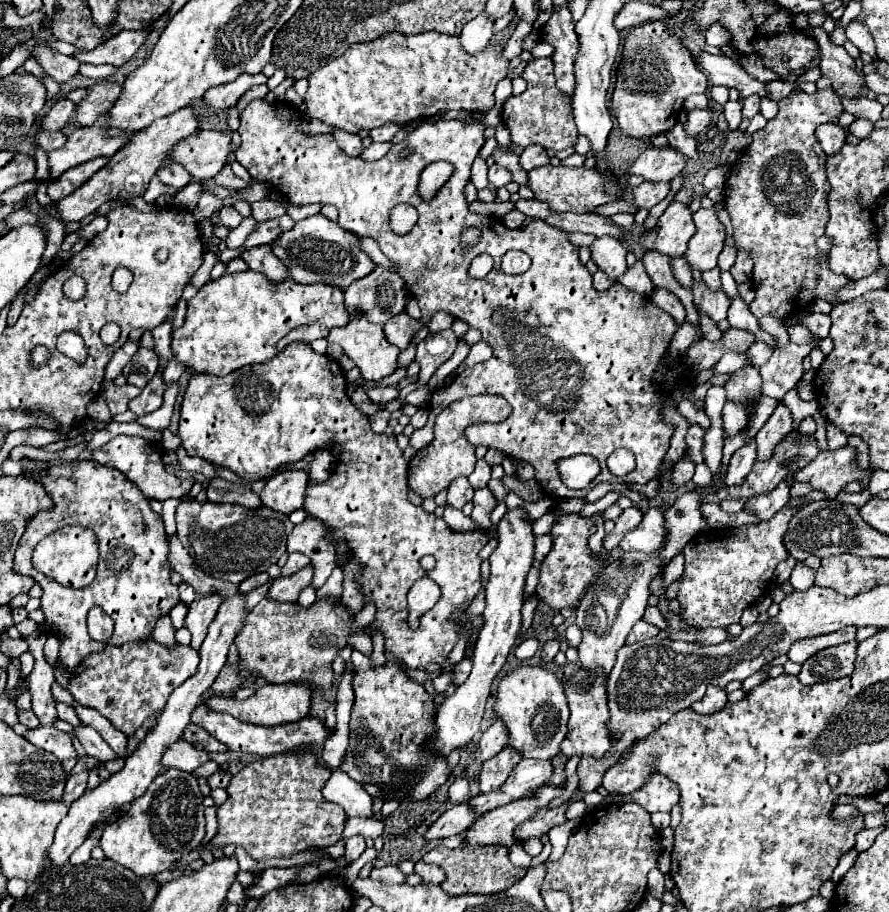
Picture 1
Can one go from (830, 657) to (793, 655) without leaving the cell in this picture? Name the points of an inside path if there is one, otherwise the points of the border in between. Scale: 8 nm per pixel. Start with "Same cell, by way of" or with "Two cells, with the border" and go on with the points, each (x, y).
Two cells, with the border (801, 665), (803, 665), (809, 658), (811, 658), (813, 654), (816, 654), (817, 652), (824, 650), (825, 648), (832, 648), (833, 646), (856, 640)

